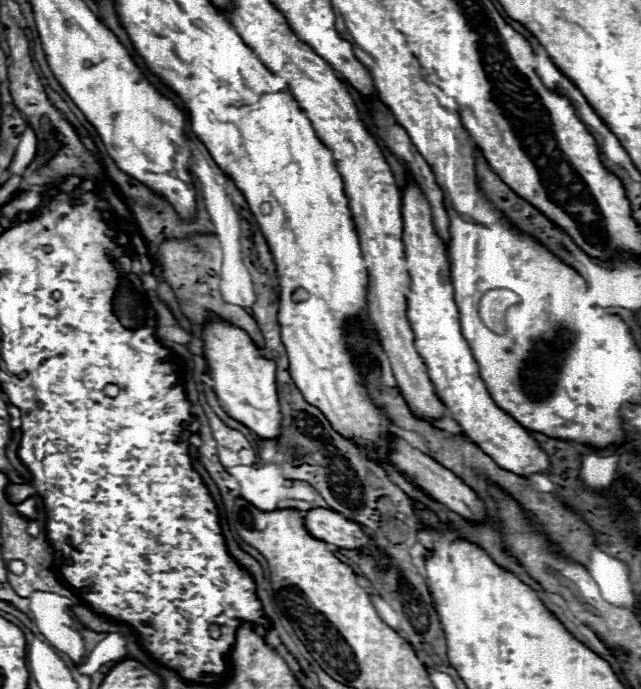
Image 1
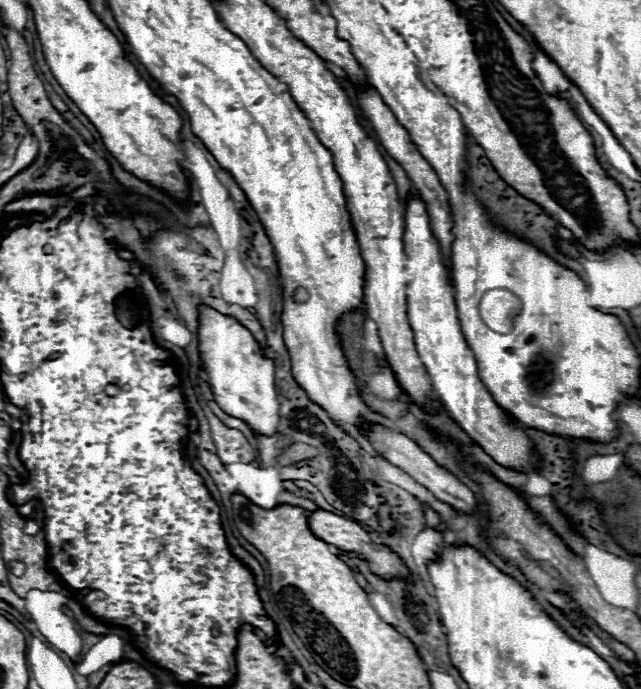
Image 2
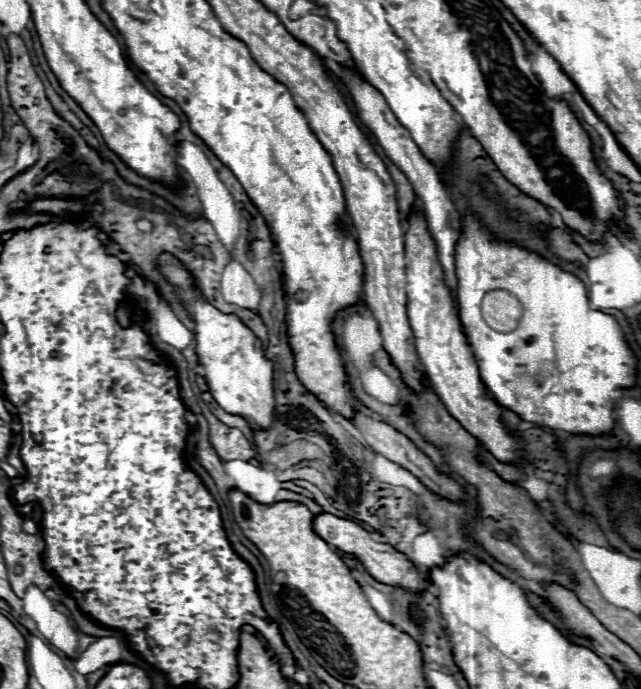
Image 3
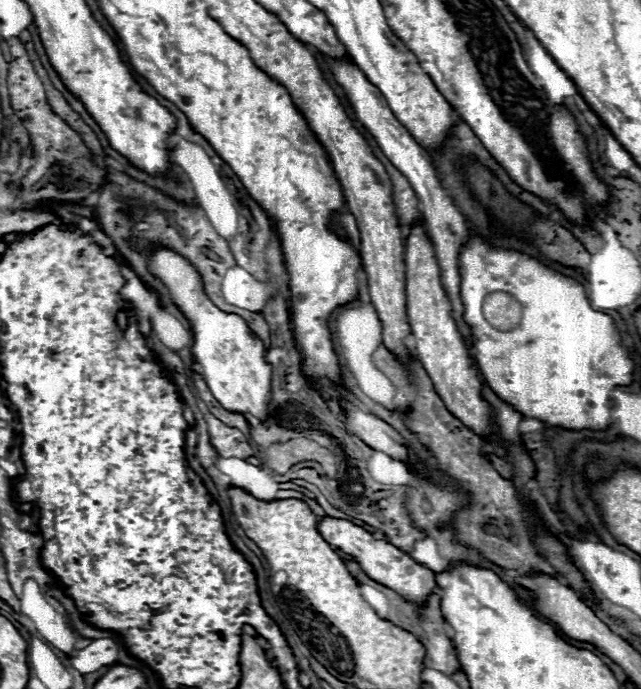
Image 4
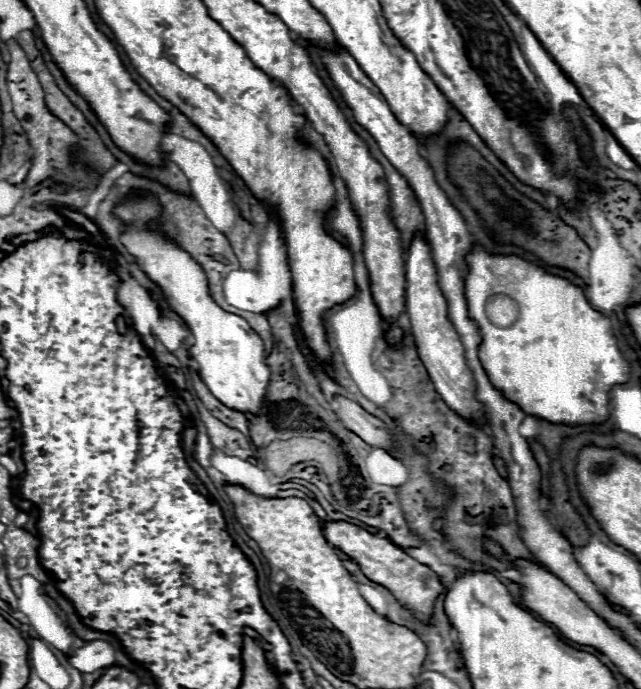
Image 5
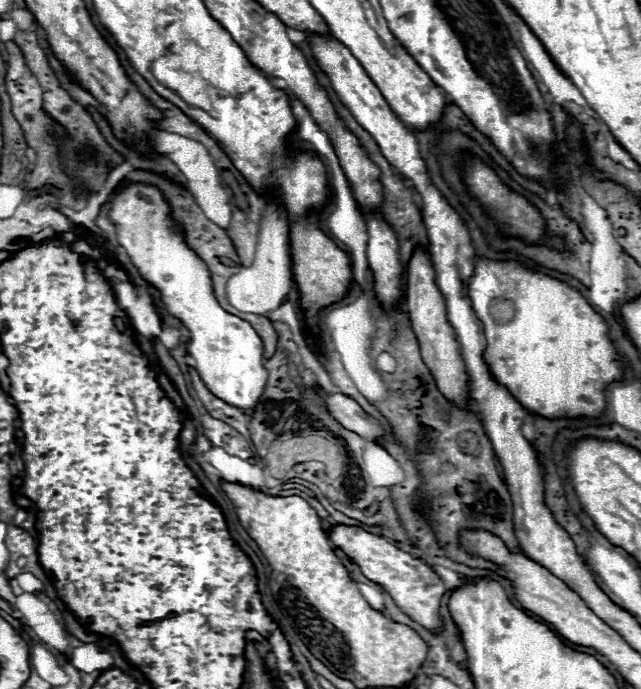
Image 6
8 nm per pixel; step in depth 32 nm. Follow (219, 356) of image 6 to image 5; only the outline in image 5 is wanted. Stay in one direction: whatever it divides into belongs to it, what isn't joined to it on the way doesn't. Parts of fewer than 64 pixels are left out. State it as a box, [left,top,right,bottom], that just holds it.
[116,196,270,416]

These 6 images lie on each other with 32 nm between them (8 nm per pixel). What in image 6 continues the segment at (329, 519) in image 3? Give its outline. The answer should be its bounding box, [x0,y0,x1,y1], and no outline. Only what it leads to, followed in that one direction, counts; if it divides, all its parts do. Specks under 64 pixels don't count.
[328,524,446,630]

